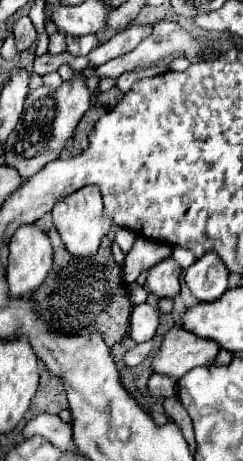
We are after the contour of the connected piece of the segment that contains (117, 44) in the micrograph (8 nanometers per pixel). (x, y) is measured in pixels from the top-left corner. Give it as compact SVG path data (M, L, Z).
M129 26L129 28L121 30L121 32L117 32L107 42L93 48L87 54L87 58L89 58L91 66L101 66L107 60L113 60L117 56L123 56L123 54L131 52L147 34L151 34L151 26Z

